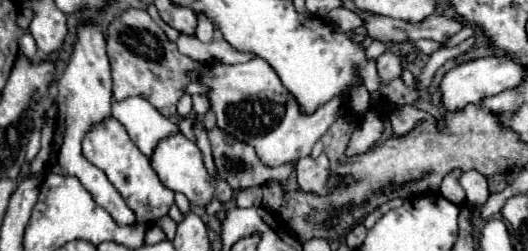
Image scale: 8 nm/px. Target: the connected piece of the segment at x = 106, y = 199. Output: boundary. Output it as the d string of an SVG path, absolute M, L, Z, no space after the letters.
M83 24L77 30L77 44L71 54L71 60L65 68L65 74L57 82L59 88L59 120L55 124L55 138L53 138L53 150L49 156L47 172L63 174L63 176L75 176L83 188L93 196L93 200L105 208L113 220L119 226L133 226L135 214L125 204L121 194L115 190L115 186L107 180L107 176L89 164L81 154L81 140L91 130L91 126L105 122L111 116L111 70L109 60L105 54L105 38L101 34L101 26L97 24Z

